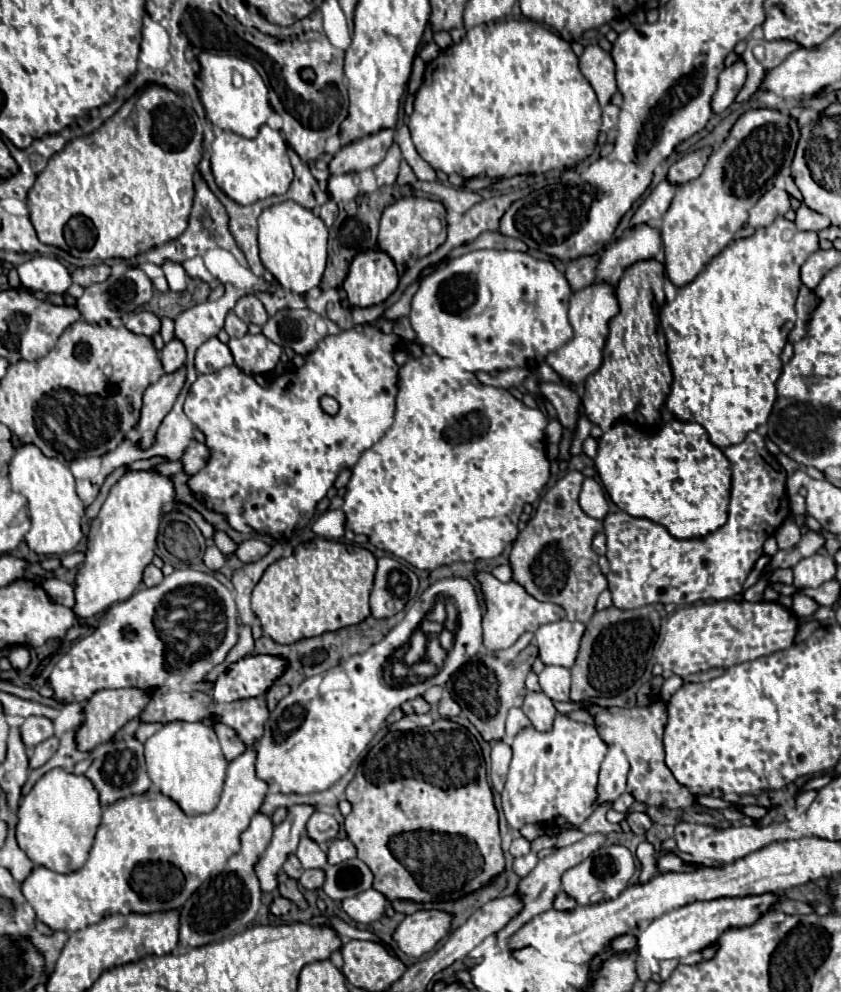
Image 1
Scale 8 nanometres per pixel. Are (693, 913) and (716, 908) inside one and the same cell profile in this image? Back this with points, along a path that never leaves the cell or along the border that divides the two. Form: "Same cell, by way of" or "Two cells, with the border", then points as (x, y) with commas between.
Same cell, by way of (700, 913)

